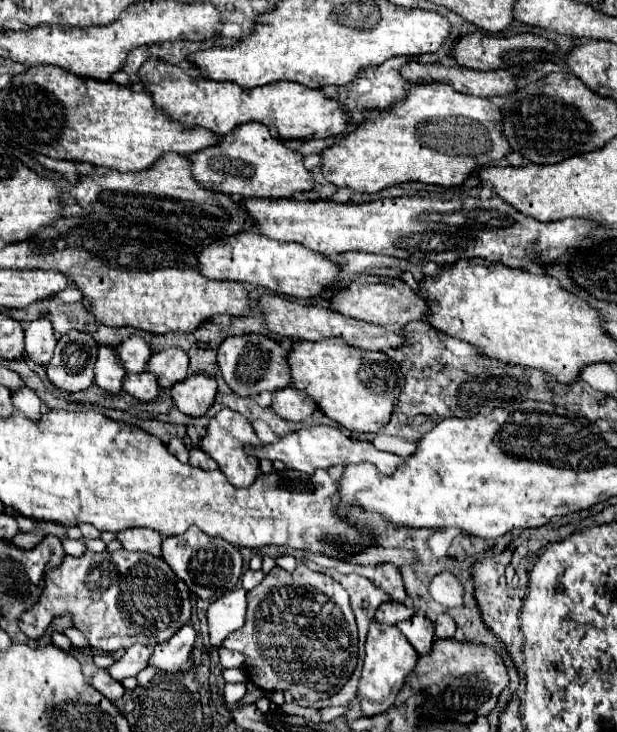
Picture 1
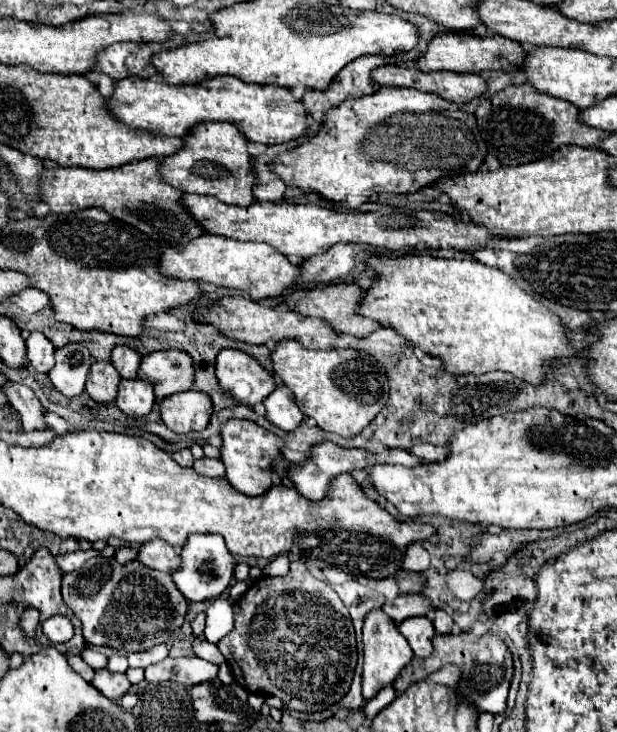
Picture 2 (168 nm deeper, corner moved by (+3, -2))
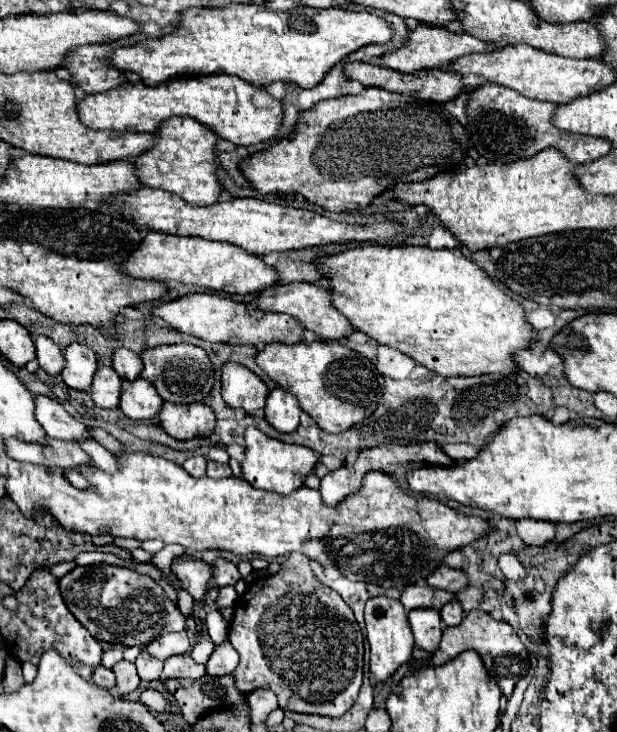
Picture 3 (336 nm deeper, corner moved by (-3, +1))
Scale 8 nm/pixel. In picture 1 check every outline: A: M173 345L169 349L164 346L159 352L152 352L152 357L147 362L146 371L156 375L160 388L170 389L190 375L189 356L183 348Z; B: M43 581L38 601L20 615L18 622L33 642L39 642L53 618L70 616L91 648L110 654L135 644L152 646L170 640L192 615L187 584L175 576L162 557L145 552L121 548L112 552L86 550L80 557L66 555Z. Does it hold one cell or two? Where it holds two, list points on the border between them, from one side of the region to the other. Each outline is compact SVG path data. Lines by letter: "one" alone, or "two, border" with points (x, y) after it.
A: one
B: one

